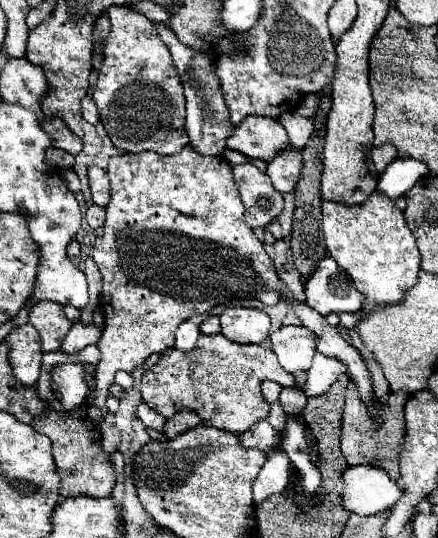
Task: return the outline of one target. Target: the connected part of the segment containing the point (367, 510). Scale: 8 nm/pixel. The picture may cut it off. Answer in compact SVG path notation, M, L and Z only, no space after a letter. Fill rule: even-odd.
M355 466L347 468L343 480L343 508L359 514L373 516L383 514L395 506L403 490L393 482L387 472L377 466Z

